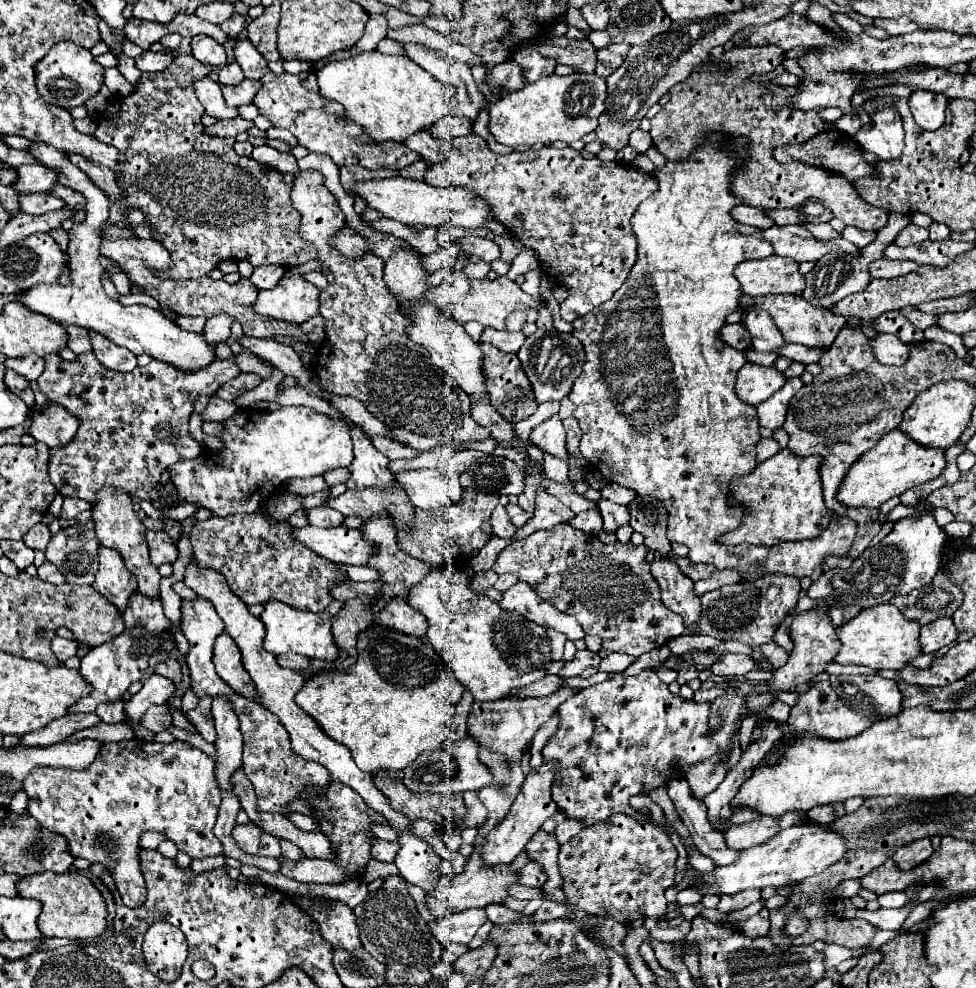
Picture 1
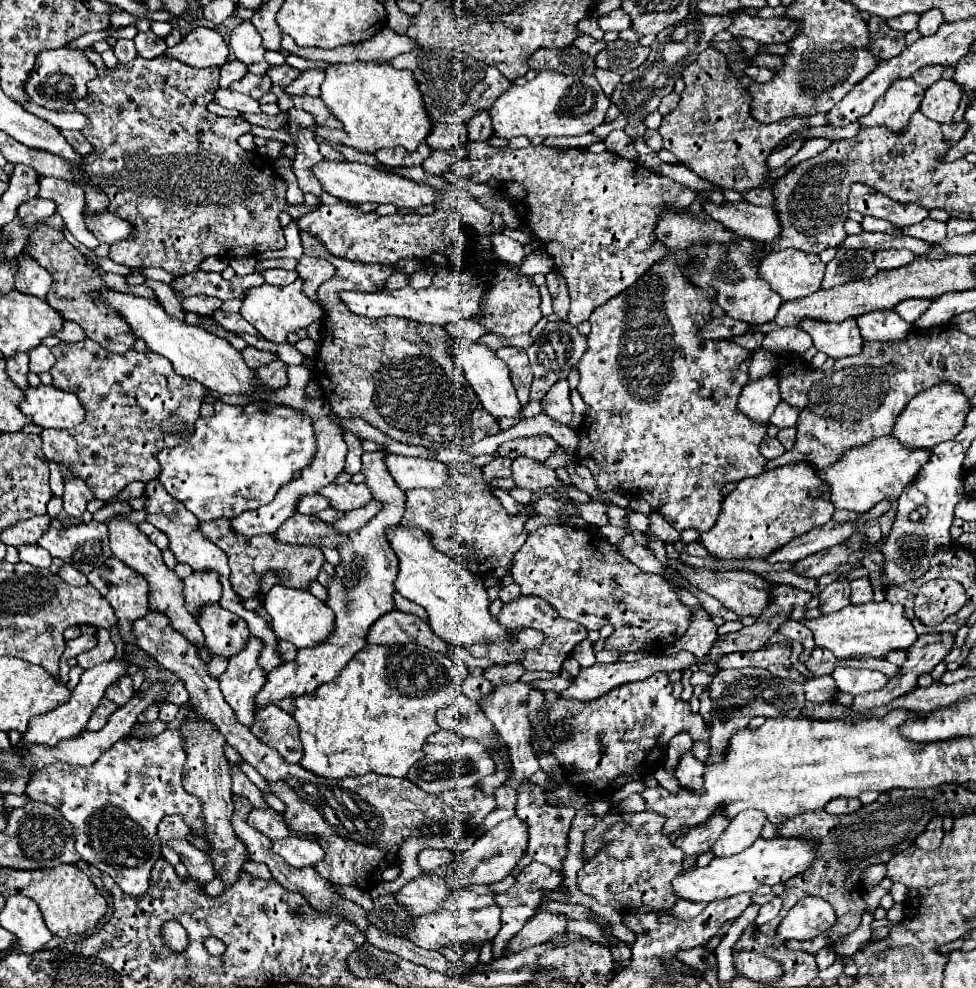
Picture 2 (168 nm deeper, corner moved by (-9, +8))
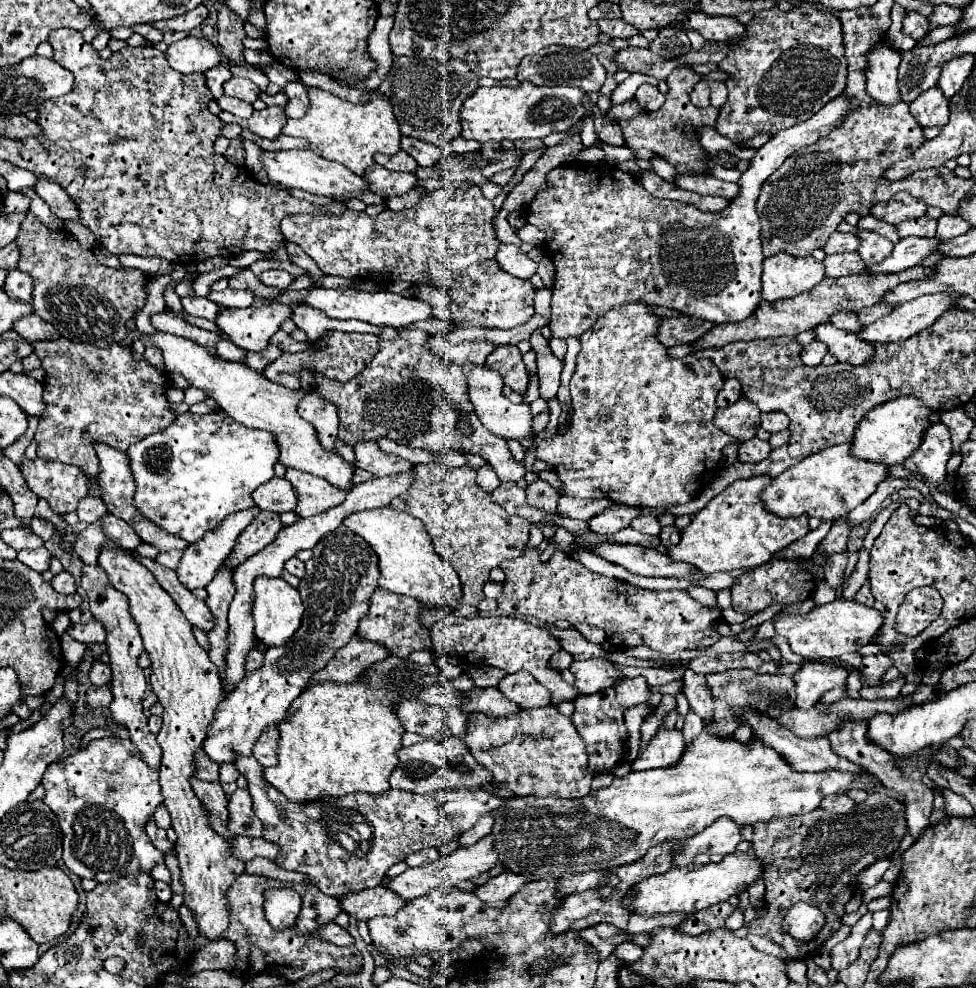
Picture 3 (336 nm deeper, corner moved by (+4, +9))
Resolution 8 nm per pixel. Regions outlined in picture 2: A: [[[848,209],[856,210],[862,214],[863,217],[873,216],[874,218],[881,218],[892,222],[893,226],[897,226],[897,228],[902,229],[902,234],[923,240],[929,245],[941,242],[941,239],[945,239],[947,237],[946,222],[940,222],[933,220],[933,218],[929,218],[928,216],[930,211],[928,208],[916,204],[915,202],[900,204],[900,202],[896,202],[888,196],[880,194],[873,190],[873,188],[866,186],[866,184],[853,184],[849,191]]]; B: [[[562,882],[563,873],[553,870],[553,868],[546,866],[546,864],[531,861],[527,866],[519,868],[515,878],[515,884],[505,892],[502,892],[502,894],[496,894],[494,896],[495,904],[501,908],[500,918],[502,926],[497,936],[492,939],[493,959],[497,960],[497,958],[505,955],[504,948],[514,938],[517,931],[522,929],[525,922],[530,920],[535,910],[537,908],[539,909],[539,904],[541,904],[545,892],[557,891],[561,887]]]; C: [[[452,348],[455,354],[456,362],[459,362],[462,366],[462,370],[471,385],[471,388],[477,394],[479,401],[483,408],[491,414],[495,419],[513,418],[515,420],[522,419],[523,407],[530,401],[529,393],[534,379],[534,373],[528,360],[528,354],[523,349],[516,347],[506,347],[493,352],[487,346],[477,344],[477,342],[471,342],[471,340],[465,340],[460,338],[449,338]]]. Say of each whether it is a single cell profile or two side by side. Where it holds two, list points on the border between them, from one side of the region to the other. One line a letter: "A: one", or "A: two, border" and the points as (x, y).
A: two, border (927, 216), (923, 221), (901, 228)
B: one
C: two, border (495, 352), (510, 371), (511, 383), (518, 401), (523, 406)

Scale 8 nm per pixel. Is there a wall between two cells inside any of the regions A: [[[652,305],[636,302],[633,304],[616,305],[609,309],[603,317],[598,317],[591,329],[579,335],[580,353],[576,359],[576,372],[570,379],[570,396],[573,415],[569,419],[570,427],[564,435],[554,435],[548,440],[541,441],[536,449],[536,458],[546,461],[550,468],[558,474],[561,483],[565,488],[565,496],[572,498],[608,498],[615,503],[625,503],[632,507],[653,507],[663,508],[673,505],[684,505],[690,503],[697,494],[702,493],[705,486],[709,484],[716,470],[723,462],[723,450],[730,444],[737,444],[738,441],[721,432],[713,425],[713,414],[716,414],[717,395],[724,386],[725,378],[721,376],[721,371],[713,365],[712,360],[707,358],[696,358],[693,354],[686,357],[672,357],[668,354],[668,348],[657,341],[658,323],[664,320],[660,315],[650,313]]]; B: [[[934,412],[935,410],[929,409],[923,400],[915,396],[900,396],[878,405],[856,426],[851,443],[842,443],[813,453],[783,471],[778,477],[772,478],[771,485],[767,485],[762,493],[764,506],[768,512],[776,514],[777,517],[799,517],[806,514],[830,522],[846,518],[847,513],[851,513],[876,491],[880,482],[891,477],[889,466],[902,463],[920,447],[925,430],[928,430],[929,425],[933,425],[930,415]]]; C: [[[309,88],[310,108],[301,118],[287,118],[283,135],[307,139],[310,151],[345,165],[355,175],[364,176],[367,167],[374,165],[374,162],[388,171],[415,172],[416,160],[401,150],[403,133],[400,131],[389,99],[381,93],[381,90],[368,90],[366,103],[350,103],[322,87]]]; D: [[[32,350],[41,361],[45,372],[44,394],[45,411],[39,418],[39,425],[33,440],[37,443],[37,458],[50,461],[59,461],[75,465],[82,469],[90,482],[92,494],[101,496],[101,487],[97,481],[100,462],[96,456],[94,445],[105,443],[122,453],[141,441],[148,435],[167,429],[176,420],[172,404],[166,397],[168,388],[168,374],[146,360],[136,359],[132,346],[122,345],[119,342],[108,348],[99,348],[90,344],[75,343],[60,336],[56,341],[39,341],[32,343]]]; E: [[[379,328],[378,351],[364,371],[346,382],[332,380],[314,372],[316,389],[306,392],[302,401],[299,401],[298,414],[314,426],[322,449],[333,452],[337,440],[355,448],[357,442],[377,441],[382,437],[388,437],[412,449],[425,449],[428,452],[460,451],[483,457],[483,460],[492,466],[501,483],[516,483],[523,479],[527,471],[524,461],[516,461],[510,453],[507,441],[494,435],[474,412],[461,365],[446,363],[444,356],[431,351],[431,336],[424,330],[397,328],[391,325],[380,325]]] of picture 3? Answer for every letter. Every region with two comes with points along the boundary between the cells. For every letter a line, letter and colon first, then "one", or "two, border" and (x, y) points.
A: one
B: two, border (851, 443), (851, 453), (853, 455), (863, 460), (879, 461), (889, 465)
C: two, border (400, 150), (392, 154), (378, 152), (373, 157), (375, 161)
D: one
E: two, border (312, 391), (317, 392), (335, 407), (338, 418), (337, 439)

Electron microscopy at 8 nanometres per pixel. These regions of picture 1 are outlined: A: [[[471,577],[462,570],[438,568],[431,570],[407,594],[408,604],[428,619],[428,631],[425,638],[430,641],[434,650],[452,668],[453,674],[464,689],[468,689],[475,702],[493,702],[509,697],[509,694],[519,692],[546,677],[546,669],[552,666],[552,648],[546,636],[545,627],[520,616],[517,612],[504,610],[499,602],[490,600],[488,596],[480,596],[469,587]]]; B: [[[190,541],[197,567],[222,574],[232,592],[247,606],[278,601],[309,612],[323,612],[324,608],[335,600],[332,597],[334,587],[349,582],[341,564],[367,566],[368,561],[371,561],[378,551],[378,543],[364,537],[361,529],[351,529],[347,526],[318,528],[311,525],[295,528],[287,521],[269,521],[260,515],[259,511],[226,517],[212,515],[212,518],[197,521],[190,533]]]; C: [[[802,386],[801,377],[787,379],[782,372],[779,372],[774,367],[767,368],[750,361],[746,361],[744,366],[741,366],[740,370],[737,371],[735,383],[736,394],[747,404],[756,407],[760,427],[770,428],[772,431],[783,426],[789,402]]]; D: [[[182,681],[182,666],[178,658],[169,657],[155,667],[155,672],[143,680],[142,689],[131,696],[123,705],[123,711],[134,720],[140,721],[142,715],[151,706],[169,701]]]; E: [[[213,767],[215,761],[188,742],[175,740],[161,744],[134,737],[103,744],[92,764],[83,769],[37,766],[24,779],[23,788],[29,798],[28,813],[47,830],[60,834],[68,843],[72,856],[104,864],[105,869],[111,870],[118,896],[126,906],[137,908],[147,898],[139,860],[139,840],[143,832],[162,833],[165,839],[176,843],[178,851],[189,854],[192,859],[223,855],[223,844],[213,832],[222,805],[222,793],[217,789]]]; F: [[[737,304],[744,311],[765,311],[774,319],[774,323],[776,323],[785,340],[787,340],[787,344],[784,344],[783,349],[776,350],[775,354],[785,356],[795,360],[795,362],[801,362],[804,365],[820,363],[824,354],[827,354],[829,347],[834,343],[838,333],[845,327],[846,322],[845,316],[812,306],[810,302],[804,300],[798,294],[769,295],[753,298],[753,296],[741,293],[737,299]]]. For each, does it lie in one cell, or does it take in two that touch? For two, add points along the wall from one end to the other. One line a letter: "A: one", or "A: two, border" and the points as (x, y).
A: one
B: two, border (294, 527), (293, 534), (300, 541), (320, 555), (340, 565)
C: two, border (787, 379), (769, 397), (760, 401), (755, 406)
D: two, border (154, 672), (165, 675), (178, 684)
E: one
F: two, border (787, 343), (793, 342), (812, 347), (824, 346), (827, 349)

